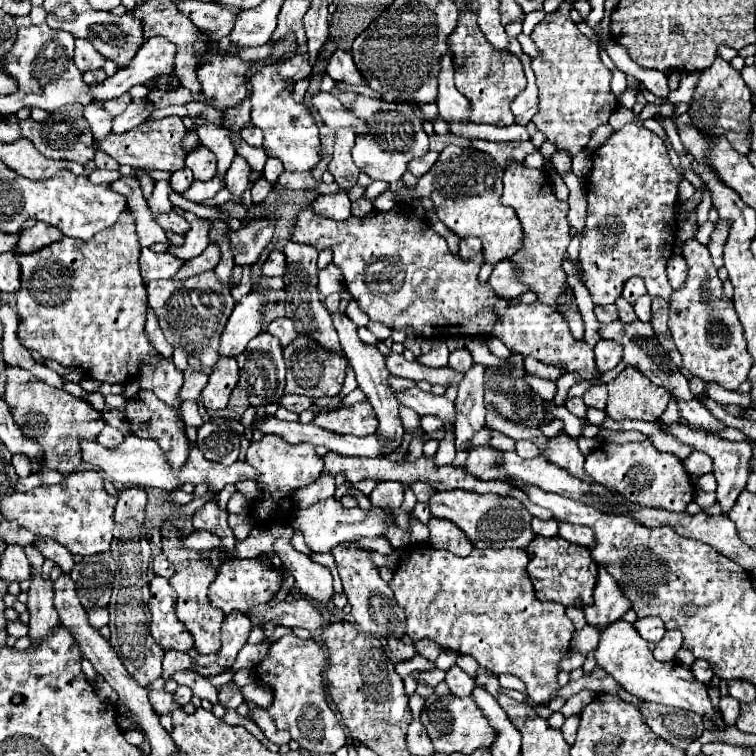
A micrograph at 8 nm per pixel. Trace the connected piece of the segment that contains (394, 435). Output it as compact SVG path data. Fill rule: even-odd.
M328 295L326 301L324 301L326 309L328 309L330 315L332 315L334 327L336 327L336 331L338 331L342 351L344 351L346 359L350 361L350 365L352 365L352 369L354 369L354 373L356 373L358 387L364 391L364 395L368 397L368 401L372 403L372 407L374 407L374 411L376 411L376 415L378 415L378 421L380 421L378 433L384 435L388 441L392 441L390 447L394 449L396 445L402 443L400 439L402 439L402 435L404 435L404 429L402 429L402 423L400 423L400 407L398 407L398 401L396 401L396 397L394 397L394 393L392 393L392 389L390 389L390 385L388 385L390 373L388 373L388 367L384 367L384 355L382 355L376 347L366 345L366 343L360 341L360 337L358 337L358 327L350 321L348 315L344 315L344 313L338 311L338 303L340 303L340 295Z

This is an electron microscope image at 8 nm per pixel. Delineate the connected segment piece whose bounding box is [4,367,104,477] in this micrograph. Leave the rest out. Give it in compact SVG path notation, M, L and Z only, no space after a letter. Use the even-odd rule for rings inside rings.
M6 367L4 399L20 431L24 431L28 439L44 447L44 469L56 469L62 477L78 469L82 461L80 443L96 441L96 435L100 435L100 431L104 429L104 419L100 411L96 411L88 401L56 389L20 367Z

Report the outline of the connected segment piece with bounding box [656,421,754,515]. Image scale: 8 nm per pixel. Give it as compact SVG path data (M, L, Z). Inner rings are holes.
M656 421L656 425L658 425L664 433L676 437L680 443L692 447L694 451L702 451L702 453L706 453L706 455L712 459L712 465L714 465L714 471L712 471L712 473L714 473L714 477L716 477L716 481L718 481L716 499L718 499L718 503L722 505L722 511L724 511L724 515L726 515L726 513L732 509L736 497L738 497L738 495L744 491L744 487L746 487L748 475L750 475L750 459L752 459L752 453L754 453L754 451L752 451L752 443L750 443L748 439L744 439L744 441L718 439L718 437L712 435L712 433L706 433L706 431L702 431L702 429L692 429L692 427L684 425L684 423L664 425L662 421Z

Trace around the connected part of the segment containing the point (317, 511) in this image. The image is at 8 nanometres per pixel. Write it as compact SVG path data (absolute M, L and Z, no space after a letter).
M334 497L324 499L308 509L298 509L292 521L294 529L300 529L304 533L306 545L314 553L330 553L332 547L340 545L342 541L356 539L356 537L380 537L388 523L392 523L392 519L390 519L390 513L384 509L372 509L370 513L362 511L360 507L344 509L342 503L336 501Z

